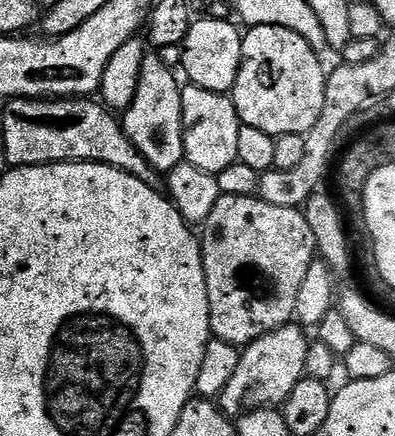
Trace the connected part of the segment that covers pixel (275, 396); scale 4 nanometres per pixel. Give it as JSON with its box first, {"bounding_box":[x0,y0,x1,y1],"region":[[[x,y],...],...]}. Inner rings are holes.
{"bounding_box":[226,322,312,410],"region":[[[292,322],[283,328],[274,328],[272,332],[256,335],[247,350],[242,351],[239,366],[227,383],[226,395],[240,396],[247,410],[266,409],[281,405],[282,400],[290,401],[300,387],[298,384],[307,376],[307,359],[312,346],[312,341],[307,340],[298,327],[302,328]]]}

